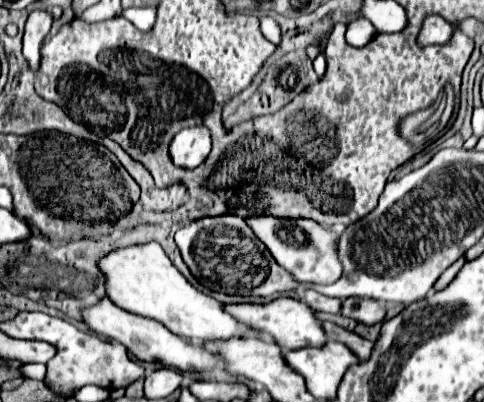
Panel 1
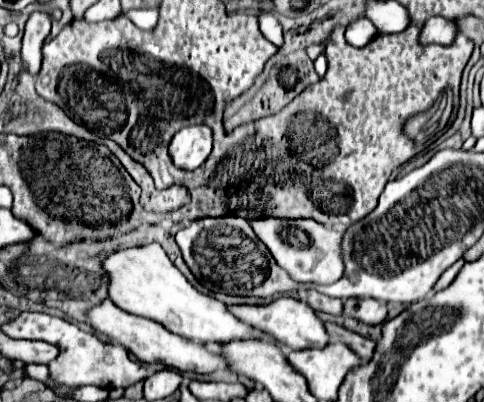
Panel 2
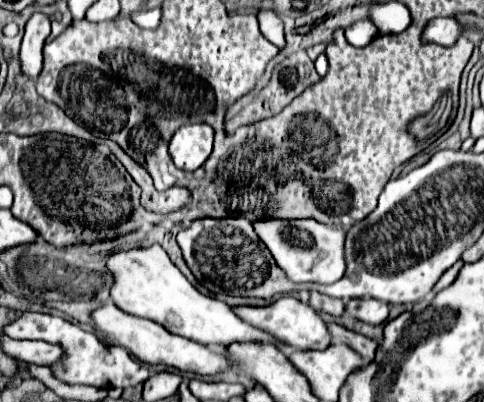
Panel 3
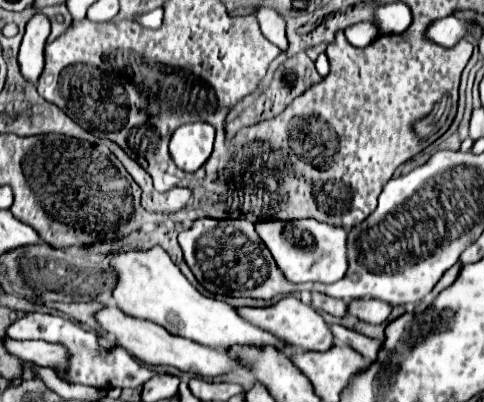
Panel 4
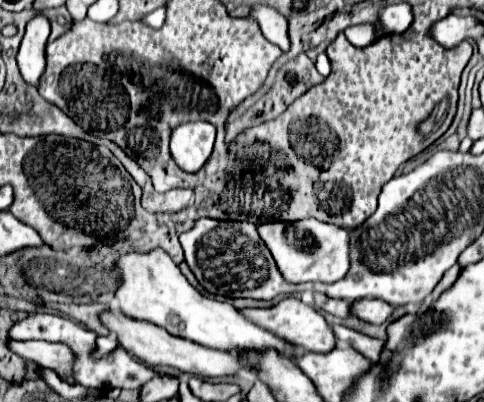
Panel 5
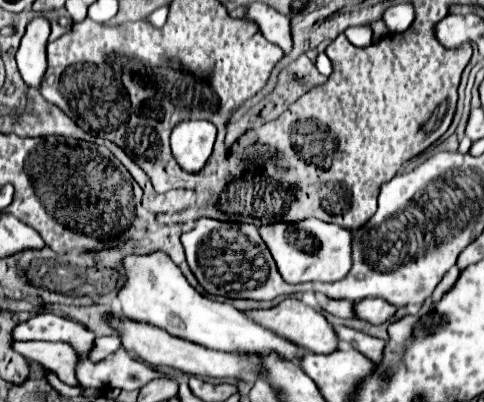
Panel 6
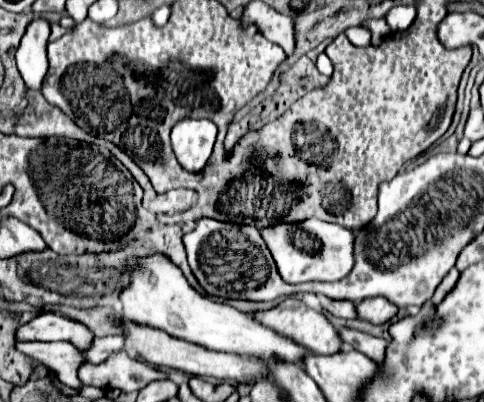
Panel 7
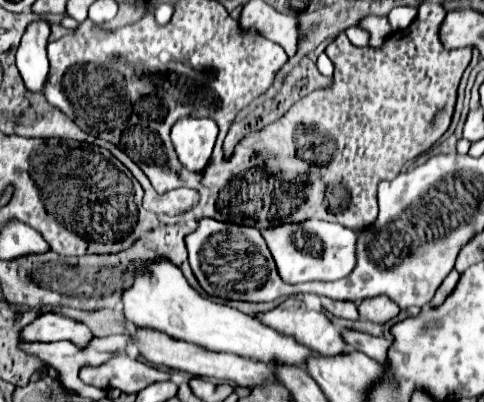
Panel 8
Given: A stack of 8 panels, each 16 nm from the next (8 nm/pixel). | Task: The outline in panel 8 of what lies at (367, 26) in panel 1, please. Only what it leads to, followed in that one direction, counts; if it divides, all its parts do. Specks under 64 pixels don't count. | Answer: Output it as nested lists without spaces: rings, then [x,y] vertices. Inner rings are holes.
[[[350,27],[345,30],[346,36],[350,38],[350,42],[354,44],[354,46],[358,47],[366,47],[368,46],[368,32],[361,29],[360,27]]]

